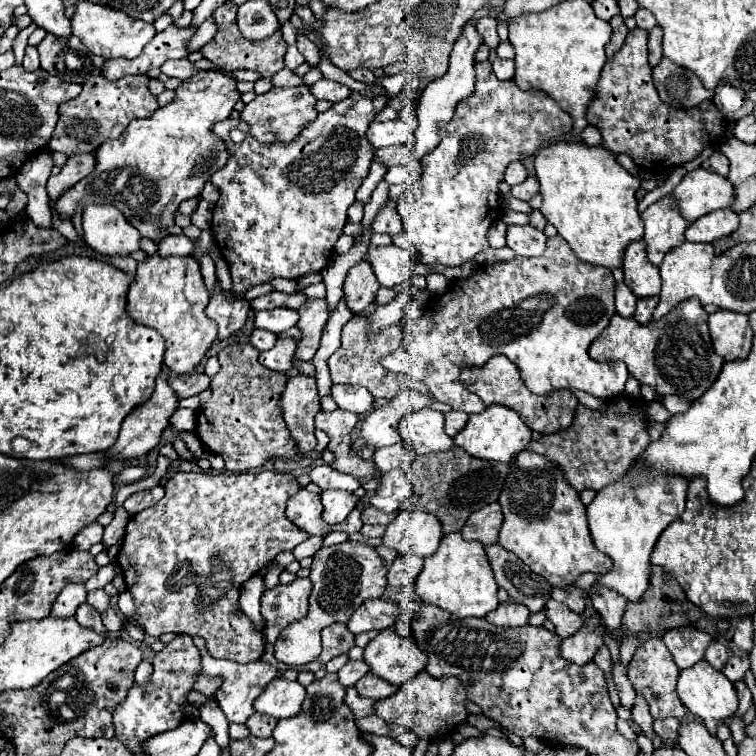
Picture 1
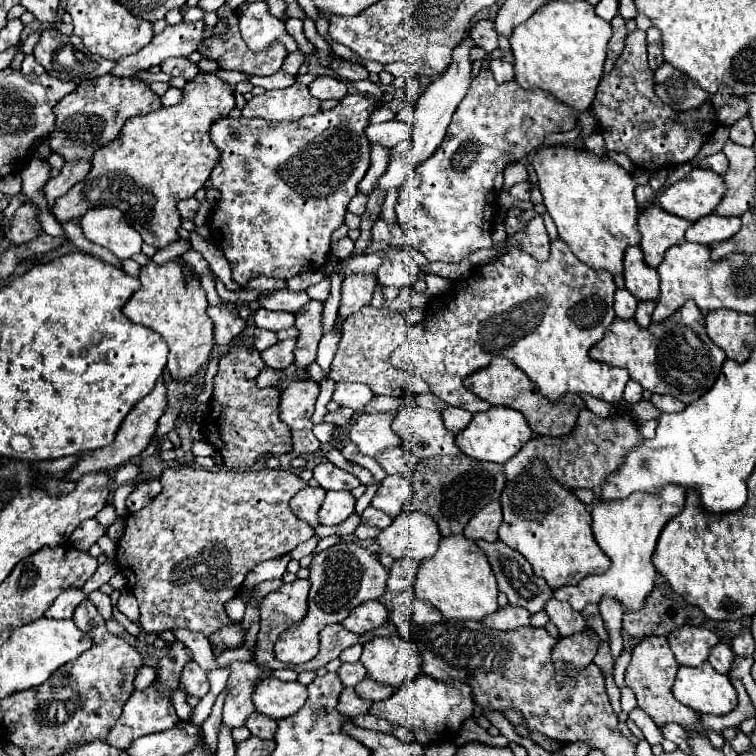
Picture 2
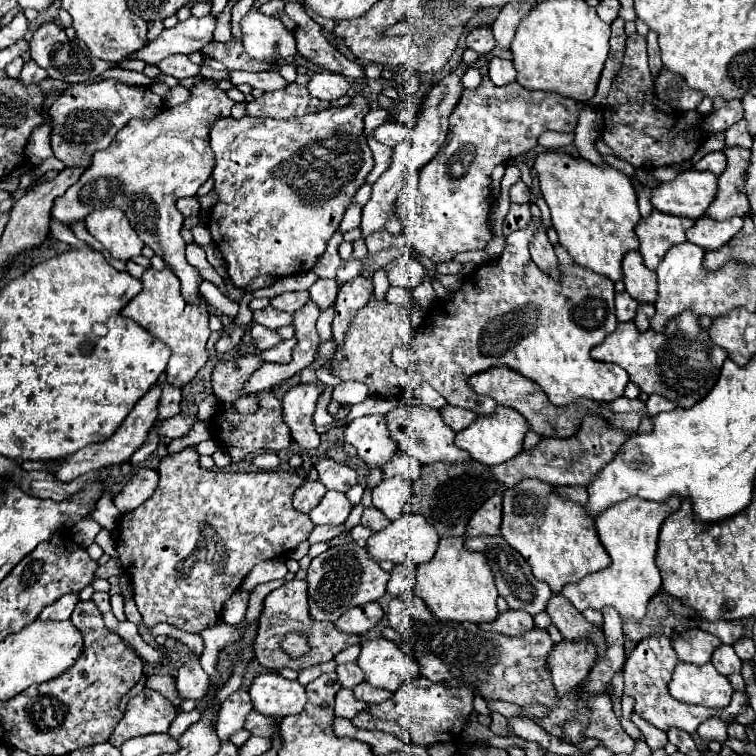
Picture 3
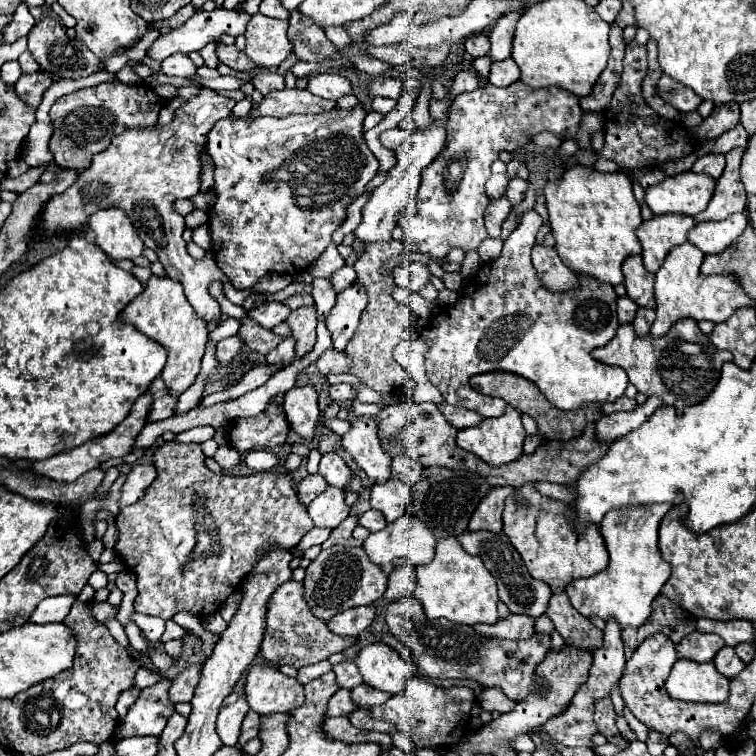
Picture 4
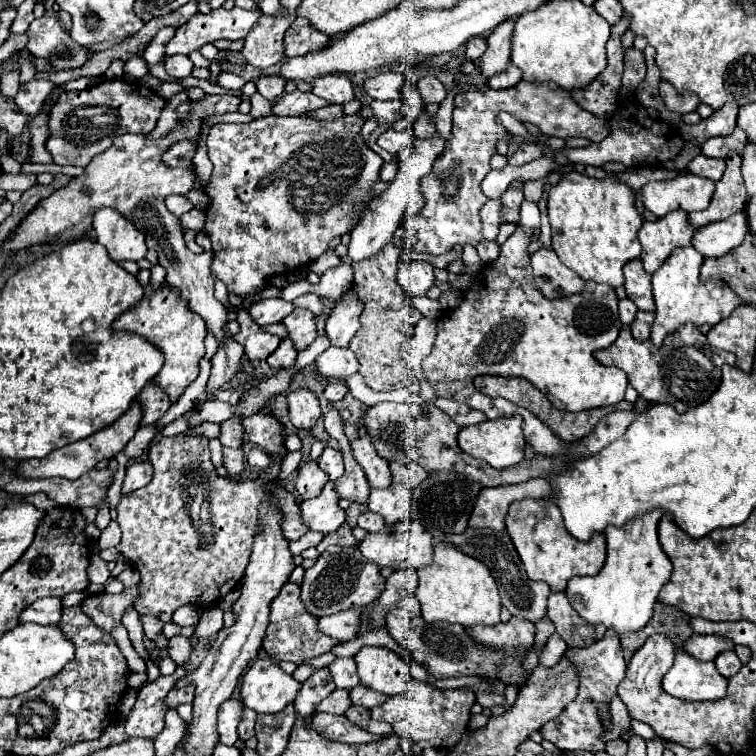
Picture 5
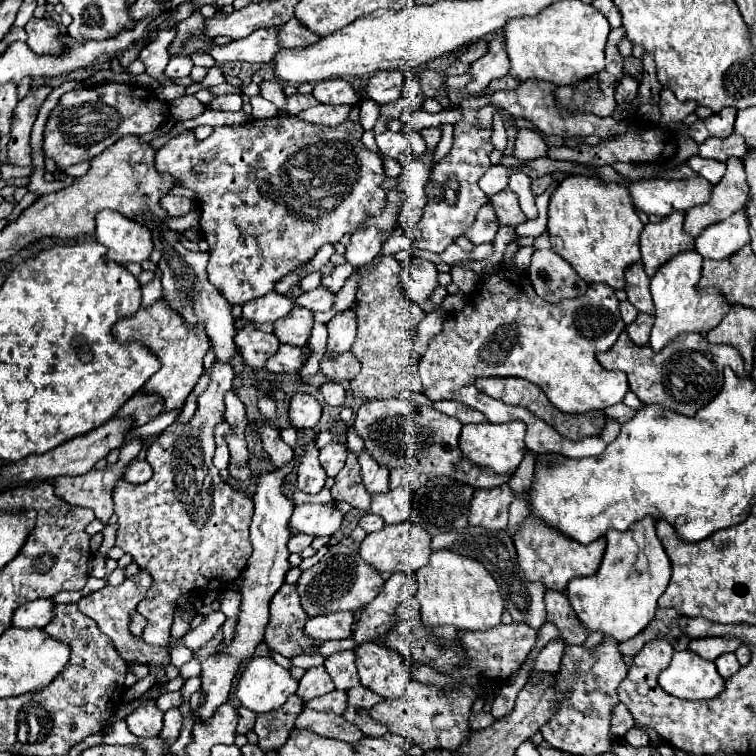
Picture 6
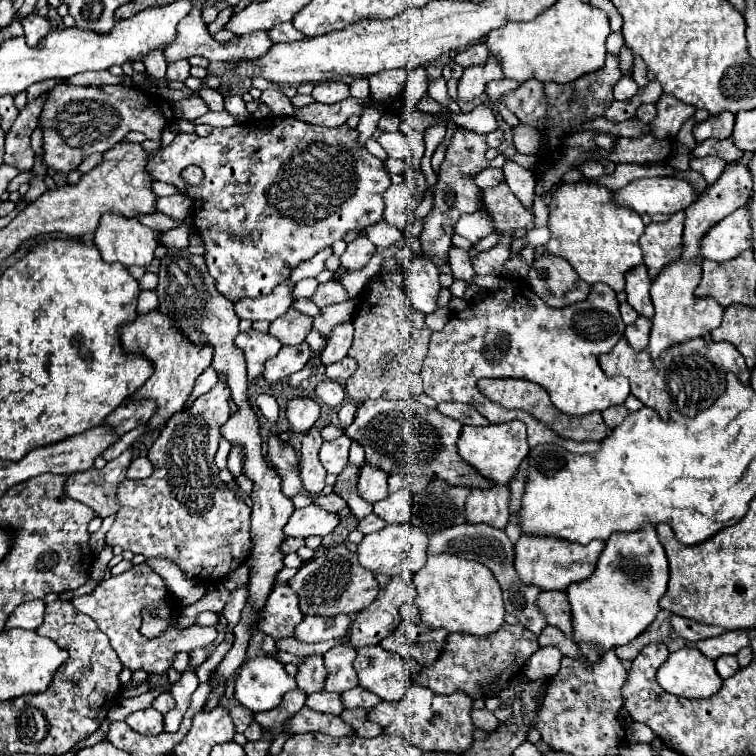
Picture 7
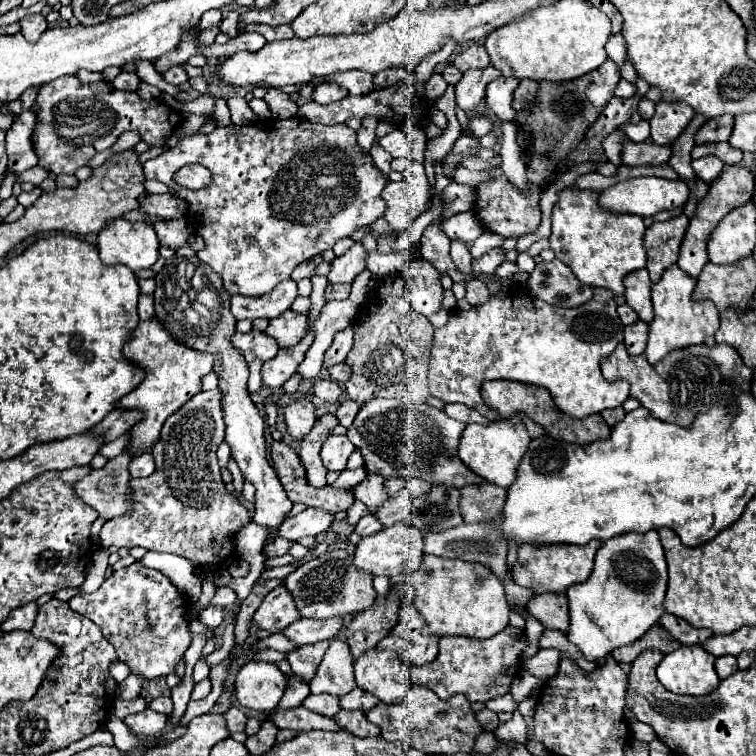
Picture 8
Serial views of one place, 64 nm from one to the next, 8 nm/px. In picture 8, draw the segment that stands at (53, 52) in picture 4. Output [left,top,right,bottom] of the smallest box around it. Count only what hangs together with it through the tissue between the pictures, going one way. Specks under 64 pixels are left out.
[20,14,48,42]

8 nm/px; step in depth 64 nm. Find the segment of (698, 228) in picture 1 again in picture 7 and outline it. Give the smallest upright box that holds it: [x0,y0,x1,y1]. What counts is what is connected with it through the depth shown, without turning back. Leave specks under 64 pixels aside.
[700,206,752,262]

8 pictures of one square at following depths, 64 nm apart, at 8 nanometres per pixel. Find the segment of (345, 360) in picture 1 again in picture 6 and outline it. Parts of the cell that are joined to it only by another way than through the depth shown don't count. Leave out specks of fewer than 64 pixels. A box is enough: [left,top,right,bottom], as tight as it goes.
[350,254,426,400]

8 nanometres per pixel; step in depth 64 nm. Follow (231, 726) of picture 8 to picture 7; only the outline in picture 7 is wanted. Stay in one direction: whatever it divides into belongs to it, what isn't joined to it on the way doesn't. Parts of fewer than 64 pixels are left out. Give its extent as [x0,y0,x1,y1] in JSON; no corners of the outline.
[230,706,254,732]

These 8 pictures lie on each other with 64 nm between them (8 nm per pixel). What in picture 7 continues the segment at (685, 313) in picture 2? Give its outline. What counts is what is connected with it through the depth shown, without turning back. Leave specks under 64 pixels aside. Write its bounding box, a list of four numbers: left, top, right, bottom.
[600,338,750,420]

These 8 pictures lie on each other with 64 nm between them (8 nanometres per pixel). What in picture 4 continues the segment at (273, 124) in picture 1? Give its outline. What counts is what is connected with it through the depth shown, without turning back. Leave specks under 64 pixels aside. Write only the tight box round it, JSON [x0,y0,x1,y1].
[250,88,336,116]

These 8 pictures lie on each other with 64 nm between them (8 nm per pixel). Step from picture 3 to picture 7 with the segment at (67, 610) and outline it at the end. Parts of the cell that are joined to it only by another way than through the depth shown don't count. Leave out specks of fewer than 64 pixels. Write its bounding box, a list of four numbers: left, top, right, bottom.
[6,600,46,630]

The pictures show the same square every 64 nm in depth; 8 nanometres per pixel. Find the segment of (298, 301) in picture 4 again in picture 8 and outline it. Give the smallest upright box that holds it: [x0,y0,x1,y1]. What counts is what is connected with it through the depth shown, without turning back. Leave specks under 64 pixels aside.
[324,284,350,302]

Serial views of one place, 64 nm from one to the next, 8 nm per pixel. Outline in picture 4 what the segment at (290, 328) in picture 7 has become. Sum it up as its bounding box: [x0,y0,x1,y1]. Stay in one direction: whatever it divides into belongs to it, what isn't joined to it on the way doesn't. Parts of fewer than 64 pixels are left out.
[286,306,316,358]

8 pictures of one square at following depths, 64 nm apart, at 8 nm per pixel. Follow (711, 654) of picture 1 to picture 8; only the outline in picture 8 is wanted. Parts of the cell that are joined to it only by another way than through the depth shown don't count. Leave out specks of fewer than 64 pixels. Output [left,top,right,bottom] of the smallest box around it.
[716,656,738,678]

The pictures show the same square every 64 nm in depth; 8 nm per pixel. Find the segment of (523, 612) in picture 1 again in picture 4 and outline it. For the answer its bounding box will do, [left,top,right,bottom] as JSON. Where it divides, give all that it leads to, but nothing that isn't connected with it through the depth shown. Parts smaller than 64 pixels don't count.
[476,614,534,640]

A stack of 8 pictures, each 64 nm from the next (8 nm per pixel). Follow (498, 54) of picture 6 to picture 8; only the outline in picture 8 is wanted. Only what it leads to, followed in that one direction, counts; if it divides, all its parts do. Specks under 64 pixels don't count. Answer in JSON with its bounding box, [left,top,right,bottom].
[456,64,500,112]

